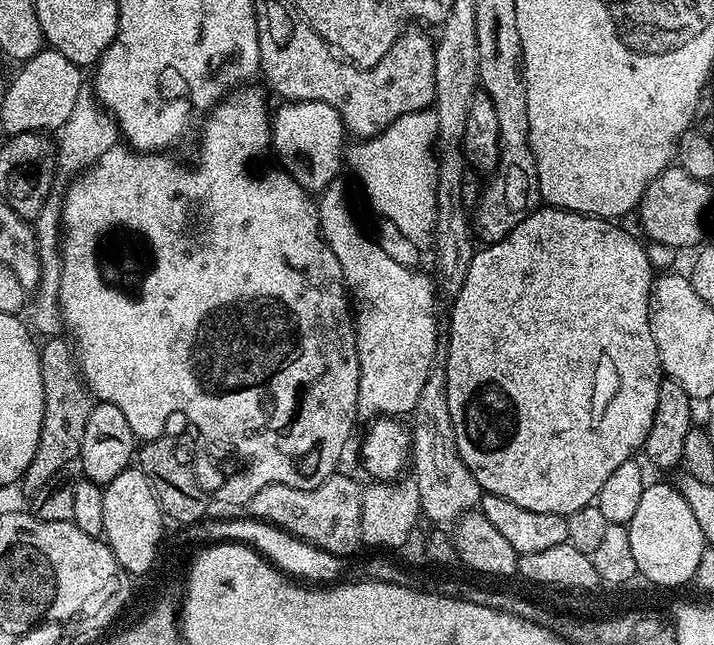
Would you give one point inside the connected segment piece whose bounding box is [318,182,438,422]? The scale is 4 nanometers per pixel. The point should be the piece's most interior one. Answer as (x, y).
(394, 307)

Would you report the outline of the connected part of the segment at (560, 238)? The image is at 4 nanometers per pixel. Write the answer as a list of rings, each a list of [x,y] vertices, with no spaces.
[[[540,206],[537,212],[529,211],[513,228],[508,229],[508,233],[503,238],[484,246],[481,252],[480,249],[473,251],[472,261],[466,270],[466,278],[462,282],[460,293],[451,301],[452,325],[448,328],[448,360],[445,359],[443,365],[448,387],[450,418],[454,422],[454,438],[458,442],[458,454],[462,454],[462,462],[466,462],[470,474],[474,474],[474,478],[485,493],[493,496],[505,496],[510,502],[518,502],[518,506],[526,506],[528,510],[567,514],[593,503],[602,490],[602,482],[606,482],[606,478],[610,478],[610,474],[614,474],[614,470],[618,470],[618,466],[622,466],[622,462],[633,459],[643,449],[644,439],[650,430],[650,422],[654,422],[654,410],[658,406],[658,390],[662,379],[660,355],[656,345],[656,336],[652,333],[650,315],[650,293],[654,283],[654,269],[651,262],[648,261],[647,247],[643,243],[640,245],[626,229],[619,228],[616,224],[619,223],[602,216],[583,216],[581,212],[567,212],[564,208],[551,206]]]

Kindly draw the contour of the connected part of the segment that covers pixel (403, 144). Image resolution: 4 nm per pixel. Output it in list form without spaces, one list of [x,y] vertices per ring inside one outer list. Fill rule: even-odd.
[[[425,110],[398,118],[377,136],[361,139],[346,152],[346,164],[356,171],[368,200],[383,219],[394,222],[406,238],[423,245],[436,223],[436,114]]]

